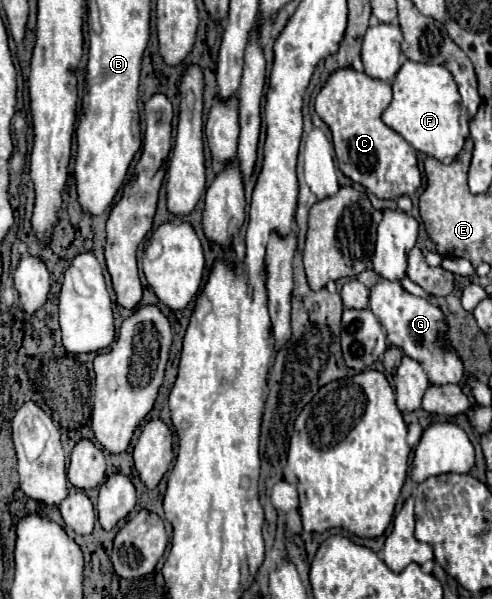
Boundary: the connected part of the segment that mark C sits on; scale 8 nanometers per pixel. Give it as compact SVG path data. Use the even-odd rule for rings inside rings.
M352 68L336 70L316 96L316 114L332 132L338 168L352 182L364 186L382 200L412 196L422 184L416 150L400 134L390 130L380 118L390 102L390 82L374 80Z

